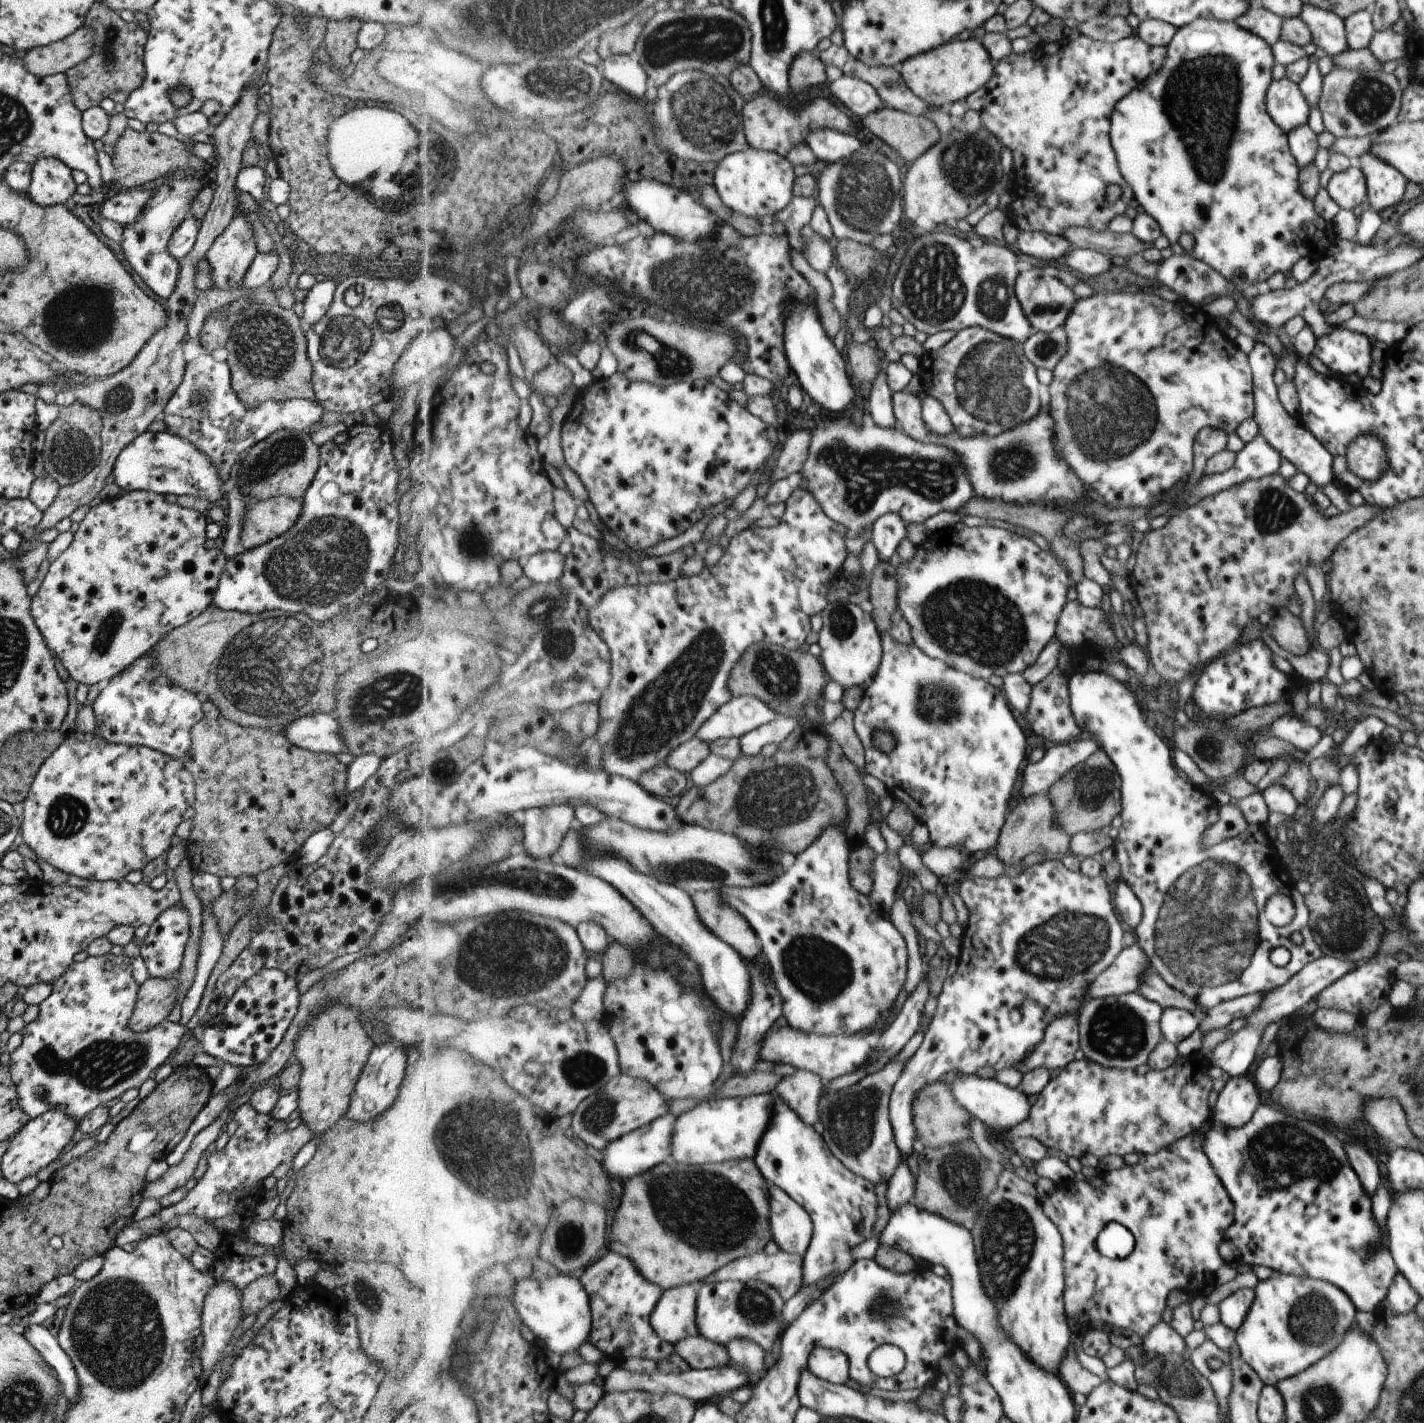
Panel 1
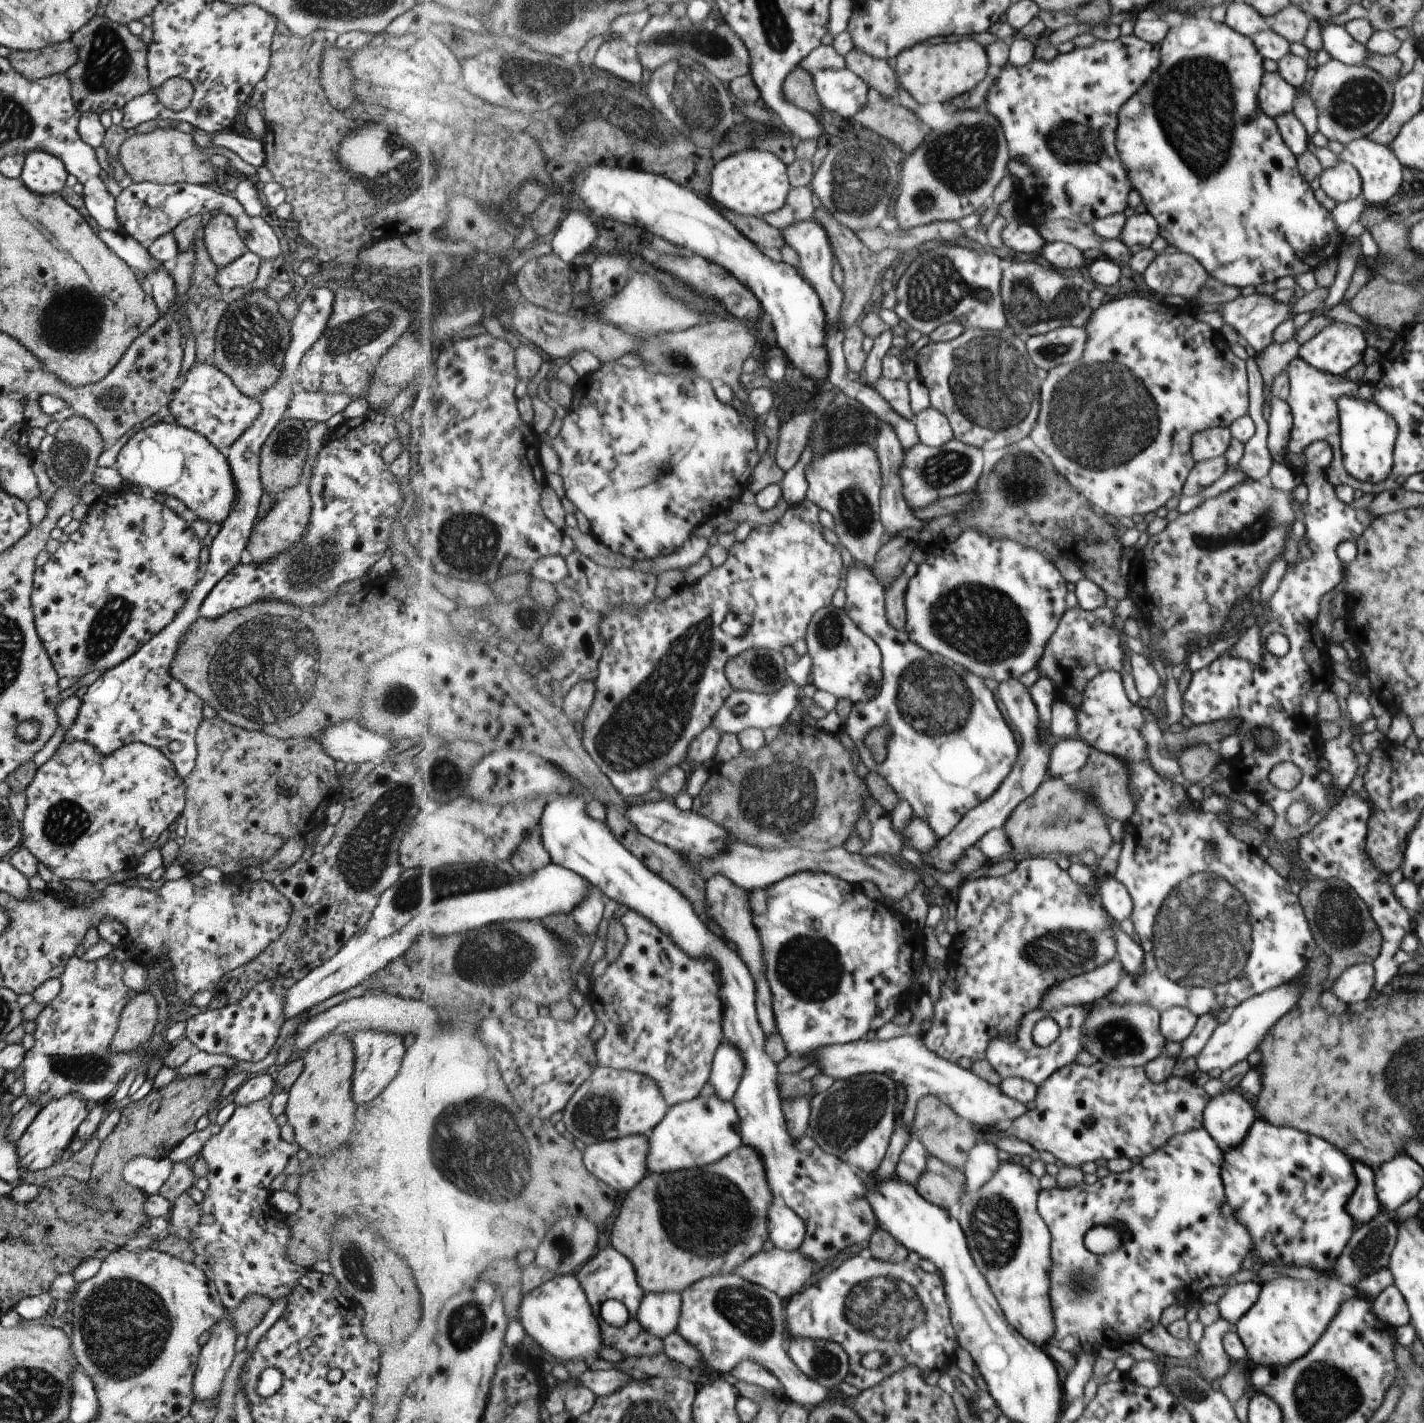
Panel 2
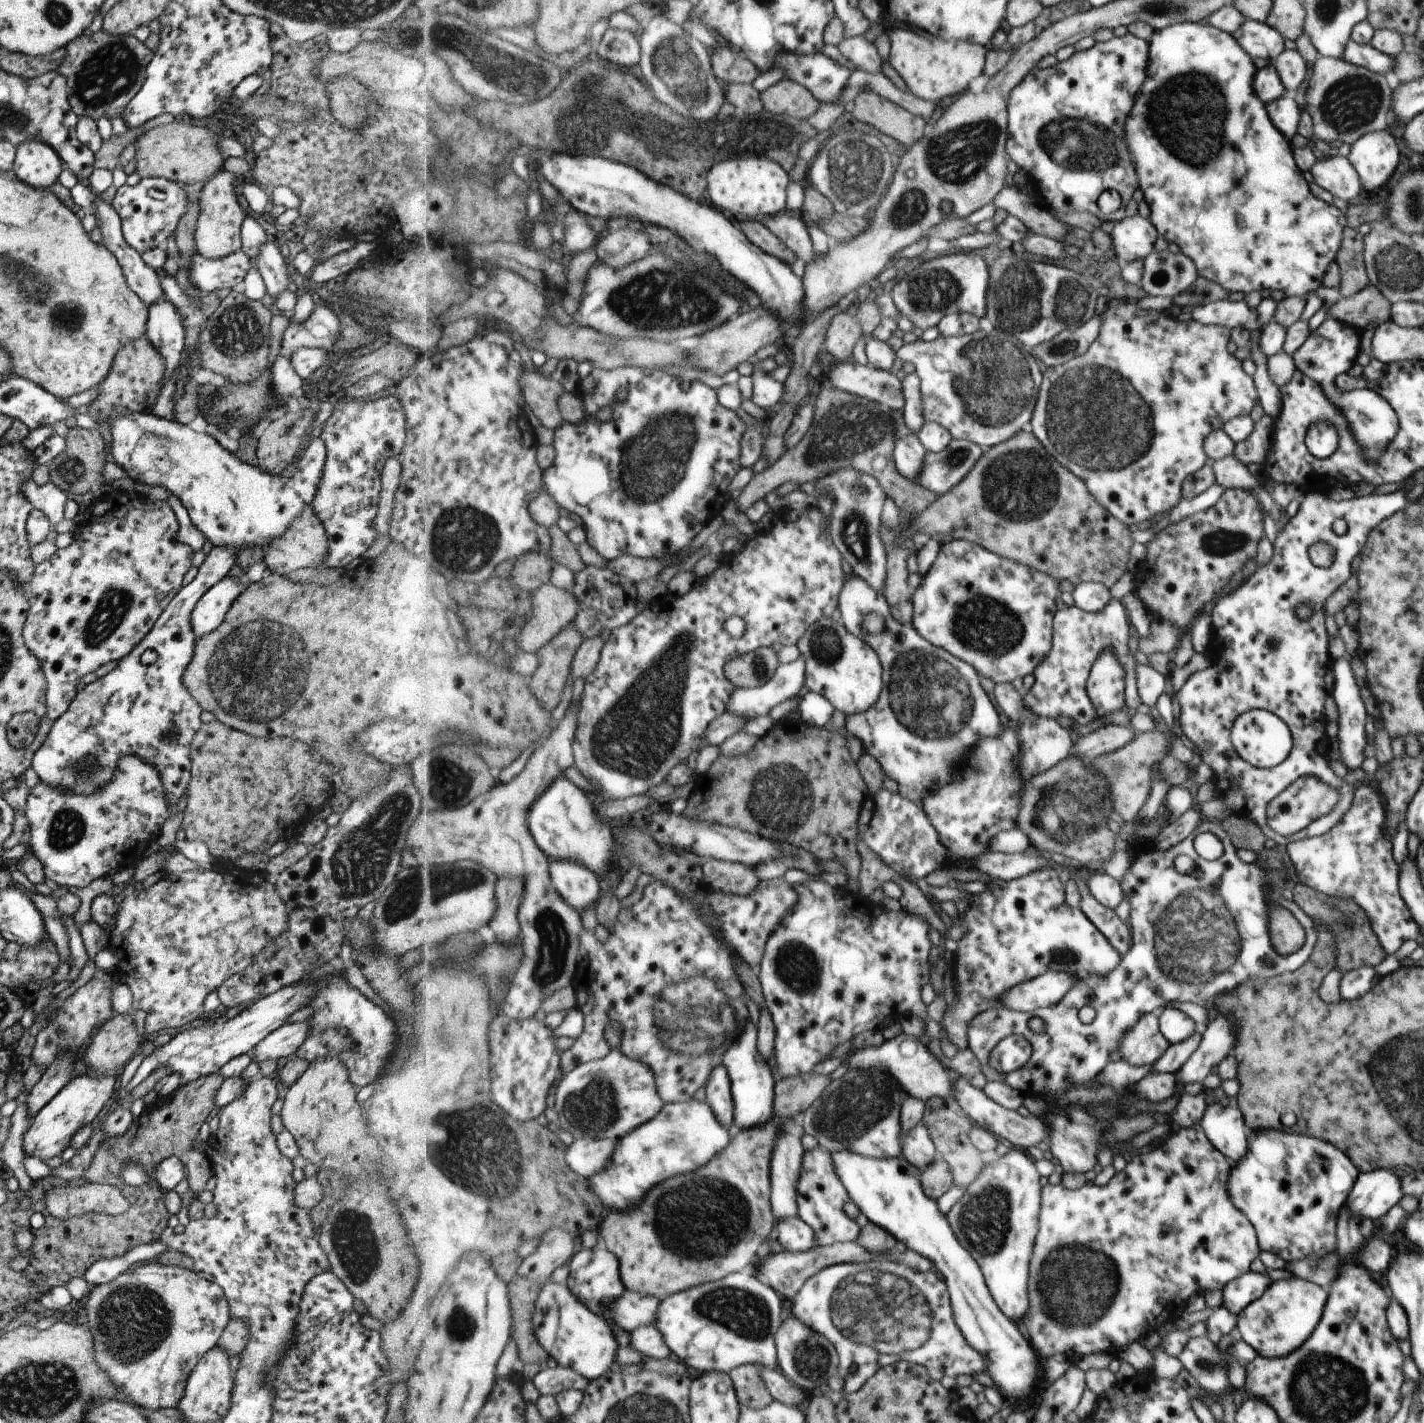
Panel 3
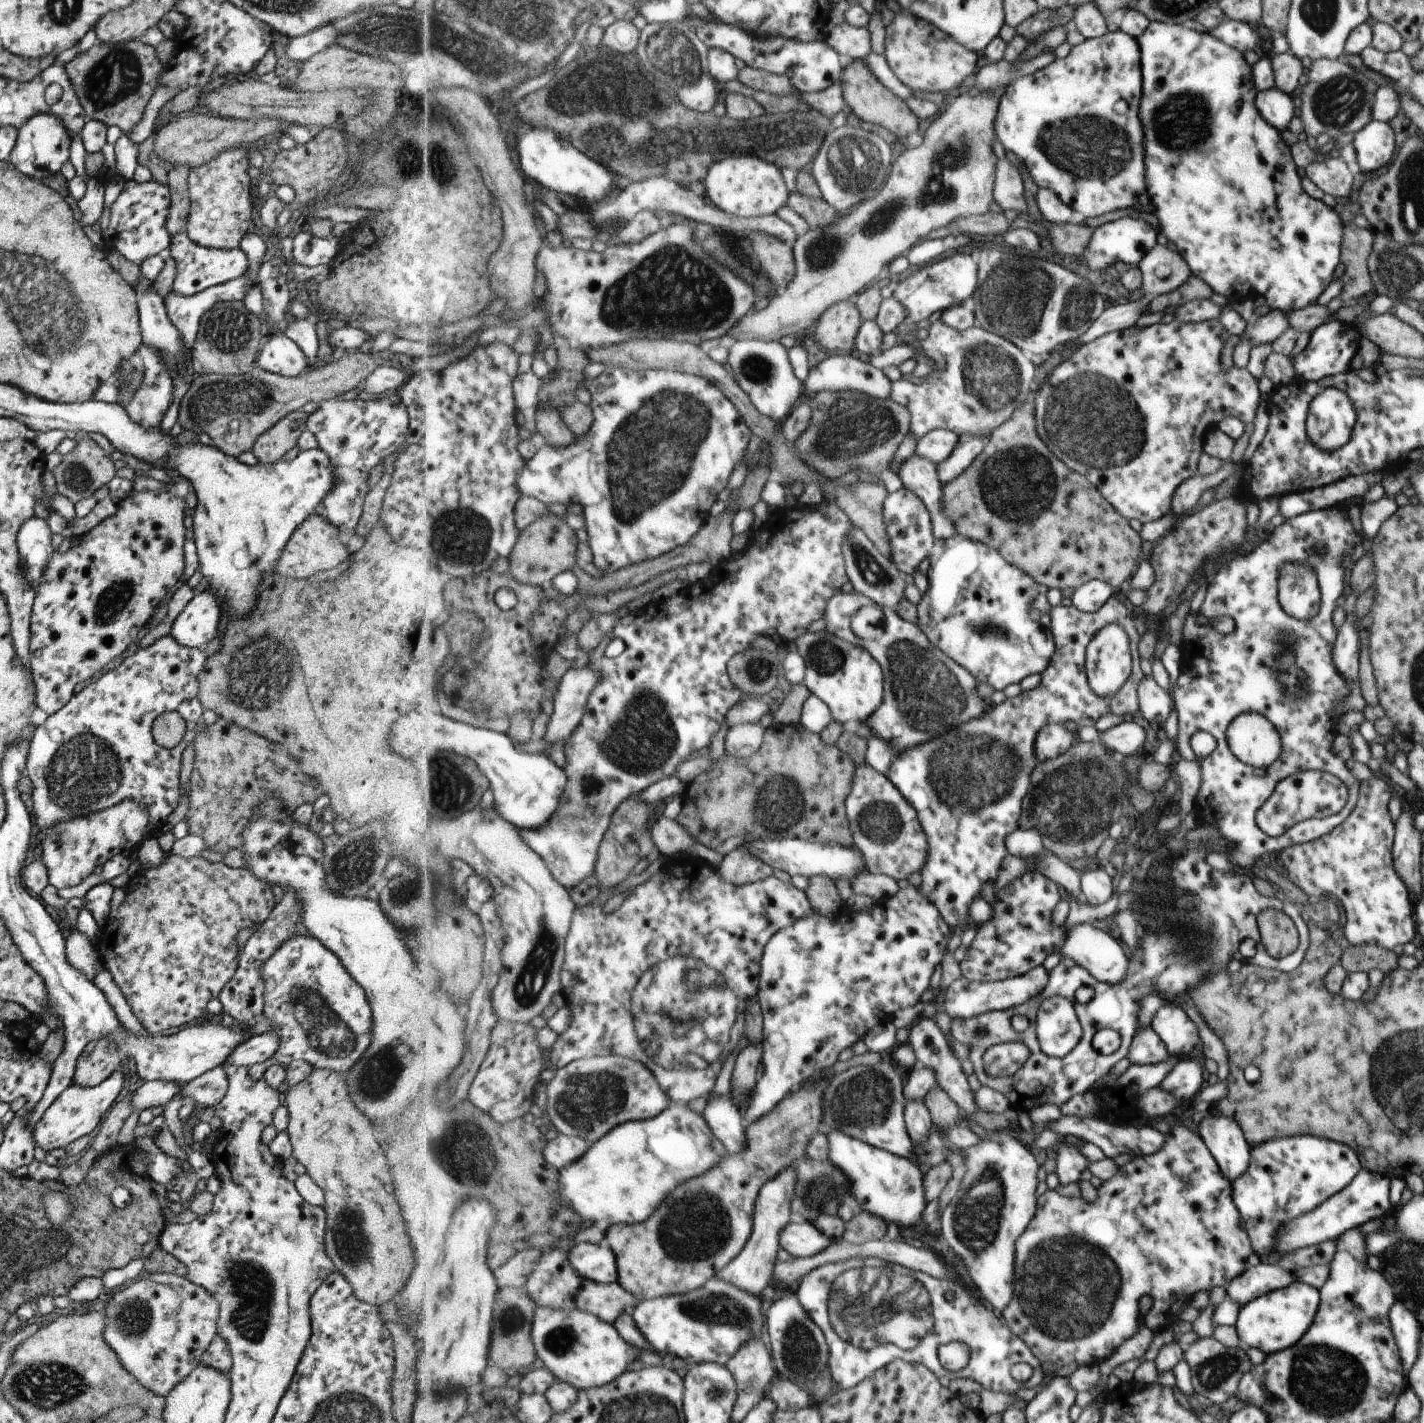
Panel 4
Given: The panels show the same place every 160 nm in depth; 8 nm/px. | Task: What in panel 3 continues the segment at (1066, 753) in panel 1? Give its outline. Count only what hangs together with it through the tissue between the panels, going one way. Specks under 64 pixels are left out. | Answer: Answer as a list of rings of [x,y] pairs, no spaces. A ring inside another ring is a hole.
[[[1109,723],[1092,733],[1077,737],[1072,757],[1093,761],[1097,756],[1114,752],[1126,746],[1134,737],[1133,730],[1124,726]]]

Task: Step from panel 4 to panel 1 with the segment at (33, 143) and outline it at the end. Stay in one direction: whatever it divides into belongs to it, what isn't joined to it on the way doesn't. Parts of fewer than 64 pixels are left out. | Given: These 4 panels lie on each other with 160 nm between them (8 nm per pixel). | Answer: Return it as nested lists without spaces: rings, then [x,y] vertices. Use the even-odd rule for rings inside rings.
[[[56,157],[38,159],[31,172],[31,185],[27,194],[42,206],[64,205],[76,193],[71,168]]]

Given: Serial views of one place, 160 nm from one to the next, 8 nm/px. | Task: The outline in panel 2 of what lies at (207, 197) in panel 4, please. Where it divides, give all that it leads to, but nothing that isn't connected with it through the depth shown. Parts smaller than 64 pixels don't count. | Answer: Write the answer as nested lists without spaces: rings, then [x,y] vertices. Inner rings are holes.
[[[224,213],[213,214],[204,228],[203,239],[218,269],[226,268],[247,251],[242,236],[238,234],[236,221]]]

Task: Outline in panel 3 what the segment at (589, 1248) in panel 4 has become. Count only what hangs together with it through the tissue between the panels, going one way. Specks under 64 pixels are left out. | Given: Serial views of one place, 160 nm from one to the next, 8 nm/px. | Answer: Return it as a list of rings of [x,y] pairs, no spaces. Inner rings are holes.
[[[600,1245],[593,1249],[580,1250],[570,1262],[570,1276],[568,1283],[574,1294],[578,1295],[593,1311],[601,1312],[616,1331],[617,1338],[622,1347],[632,1346],[633,1338],[629,1330],[619,1327],[607,1311],[627,1290],[622,1274],[622,1263],[617,1254],[614,1254],[607,1246]]]

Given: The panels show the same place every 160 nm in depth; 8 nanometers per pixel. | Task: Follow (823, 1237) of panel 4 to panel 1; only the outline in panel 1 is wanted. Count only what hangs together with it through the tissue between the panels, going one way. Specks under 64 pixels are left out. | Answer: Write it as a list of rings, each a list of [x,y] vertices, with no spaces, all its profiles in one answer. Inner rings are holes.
[[[770,1185],[769,1195],[772,1209],[771,1228],[775,1242],[780,1250],[804,1257],[814,1240],[813,1215],[778,1185]]]

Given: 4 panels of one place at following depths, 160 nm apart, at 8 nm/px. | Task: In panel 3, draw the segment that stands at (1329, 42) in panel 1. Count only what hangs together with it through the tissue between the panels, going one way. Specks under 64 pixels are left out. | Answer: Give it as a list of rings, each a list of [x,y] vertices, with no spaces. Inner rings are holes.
[[[1351,38],[1347,40],[1342,58],[1356,66],[1366,67],[1376,74],[1383,74],[1393,71],[1395,60],[1390,55],[1376,50],[1370,43],[1358,44]]]

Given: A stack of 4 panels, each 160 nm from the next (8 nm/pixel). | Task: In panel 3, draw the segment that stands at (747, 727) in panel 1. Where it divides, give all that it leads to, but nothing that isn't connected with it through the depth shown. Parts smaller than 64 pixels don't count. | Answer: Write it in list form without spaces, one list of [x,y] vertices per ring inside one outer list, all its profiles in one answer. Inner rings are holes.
[[[800,656],[798,660],[793,663],[783,664],[778,669],[776,676],[764,686],[737,689],[733,694],[733,700],[730,701],[729,711],[748,721],[764,715],[769,715],[778,704],[782,704],[782,702],[786,702],[786,700],[792,700],[792,698],[800,696],[802,688],[807,686],[807,676],[806,659],[804,656]]]

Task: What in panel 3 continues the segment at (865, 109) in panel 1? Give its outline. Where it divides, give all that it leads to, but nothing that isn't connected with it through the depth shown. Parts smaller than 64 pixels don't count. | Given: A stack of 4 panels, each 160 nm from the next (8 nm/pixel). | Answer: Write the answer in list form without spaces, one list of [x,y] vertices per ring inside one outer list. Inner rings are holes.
[[[782,53],[778,58],[778,66],[787,70],[787,77],[796,80],[801,85],[809,88],[822,103],[835,105],[843,100],[844,91],[848,88],[850,79],[854,74],[848,66],[844,66],[836,59],[824,53],[801,55],[798,53]]]

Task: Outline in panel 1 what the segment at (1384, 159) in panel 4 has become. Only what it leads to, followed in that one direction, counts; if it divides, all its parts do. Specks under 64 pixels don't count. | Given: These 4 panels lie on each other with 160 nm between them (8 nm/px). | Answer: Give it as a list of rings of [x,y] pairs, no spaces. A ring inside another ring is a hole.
[[[1369,152],[1364,153],[1360,159],[1369,183],[1367,202],[1370,208],[1382,212],[1394,204],[1399,204],[1408,184],[1405,176]]]

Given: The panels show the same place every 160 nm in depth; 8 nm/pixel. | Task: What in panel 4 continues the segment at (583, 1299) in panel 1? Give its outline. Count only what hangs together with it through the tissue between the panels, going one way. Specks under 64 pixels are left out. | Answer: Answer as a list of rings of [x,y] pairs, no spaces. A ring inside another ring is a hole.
[[[537,1305],[533,1337],[546,1366],[559,1376],[559,1380],[576,1385],[580,1391],[617,1381],[632,1362],[639,1360],[641,1351],[626,1340],[615,1324],[580,1309]]]

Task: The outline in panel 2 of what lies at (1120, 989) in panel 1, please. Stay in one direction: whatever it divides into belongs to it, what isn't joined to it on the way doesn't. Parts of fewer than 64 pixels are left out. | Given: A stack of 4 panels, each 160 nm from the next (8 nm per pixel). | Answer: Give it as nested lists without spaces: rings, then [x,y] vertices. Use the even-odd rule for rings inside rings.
[[[1112,961],[1086,974],[1056,985],[1047,995],[1042,1008],[1061,1011],[1071,1006],[1087,1006],[1108,997],[1126,974],[1121,962]]]

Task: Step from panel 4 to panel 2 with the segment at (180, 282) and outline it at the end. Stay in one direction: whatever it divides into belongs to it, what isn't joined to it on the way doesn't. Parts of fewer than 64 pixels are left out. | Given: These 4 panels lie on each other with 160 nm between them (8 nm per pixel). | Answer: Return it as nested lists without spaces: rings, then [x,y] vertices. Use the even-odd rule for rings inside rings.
[[[246,251],[226,268],[217,268],[217,283],[220,288],[240,288],[250,286],[259,275],[261,258],[253,252]]]

